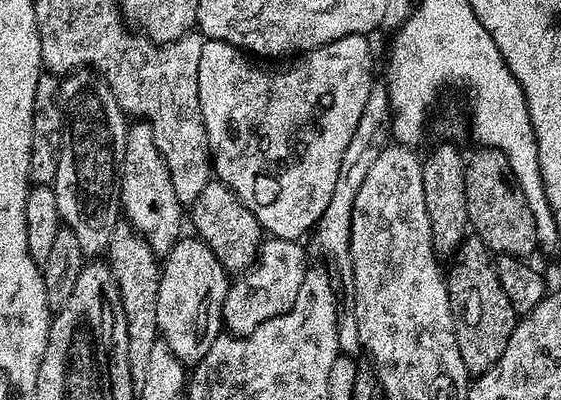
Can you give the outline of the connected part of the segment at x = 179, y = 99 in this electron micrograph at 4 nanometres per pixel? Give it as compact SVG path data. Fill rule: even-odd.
M200 32L185 34L179 40L159 47L159 52L163 52L163 60L145 60L145 64L117 66L115 70L96 70L109 85L119 108L125 111L126 115L151 124L151 132L155 134L155 148L159 148L163 164L167 164L167 172L171 172L171 185L178 192L196 192L207 188L215 174L211 165L207 128L203 124L203 112L199 108L199 60L203 57L203 44L206 41L205 35Z

